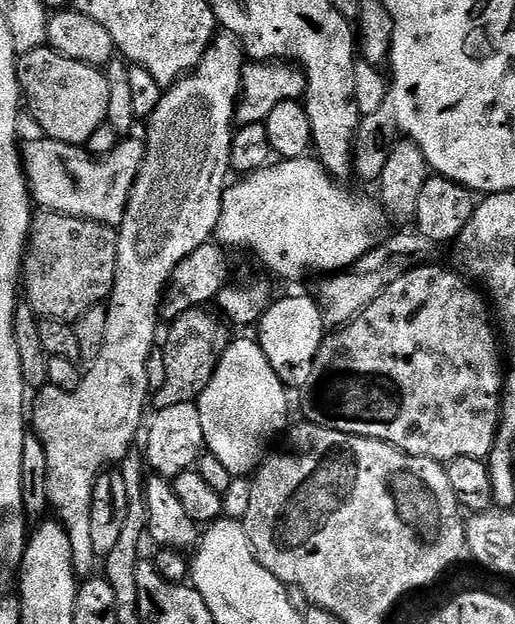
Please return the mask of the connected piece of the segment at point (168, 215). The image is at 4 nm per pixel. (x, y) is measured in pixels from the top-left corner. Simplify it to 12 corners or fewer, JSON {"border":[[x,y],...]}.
{"border":[[246,56],[163,92],[116,231],[106,341],[43,392],[48,505],[93,574],[94,481],[141,434],[168,279],[213,238]]}

